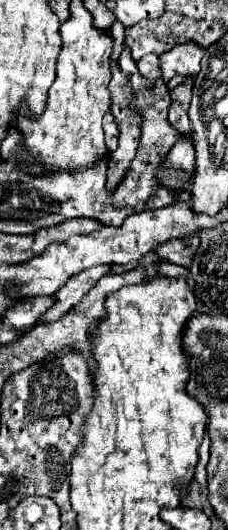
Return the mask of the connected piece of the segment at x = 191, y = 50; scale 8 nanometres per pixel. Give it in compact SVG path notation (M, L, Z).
M175 45L171 51L159 57L161 79L169 83L173 75L185 75L185 77L197 75L201 69L199 63L201 63L203 53L205 51L199 49L199 45Z

